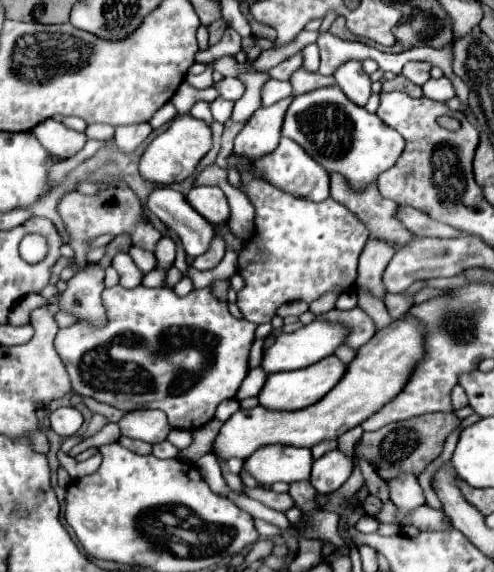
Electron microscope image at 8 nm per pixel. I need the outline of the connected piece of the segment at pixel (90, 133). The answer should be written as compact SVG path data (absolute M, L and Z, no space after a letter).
M92 124L86 128L86 136L94 140L114 140L114 128L106 124Z

